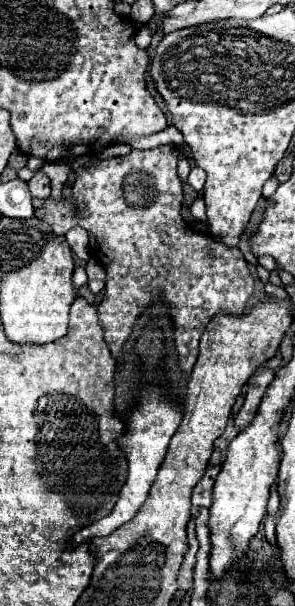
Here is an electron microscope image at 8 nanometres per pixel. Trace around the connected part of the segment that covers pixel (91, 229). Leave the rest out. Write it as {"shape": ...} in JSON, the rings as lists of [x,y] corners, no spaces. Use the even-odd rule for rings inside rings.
{"shape":[[[172,146],[132,150],[126,156],[100,160],[90,168],[86,168],[86,158],[78,158],[70,162],[72,170],[76,172],[72,198],[62,198],[58,202],[48,198],[46,206],[36,210],[36,218],[48,222],[54,234],[66,234],[72,226],[82,226],[90,234],[90,256],[106,270],[106,292],[98,306],[98,314],[114,358],[120,358],[122,344],[130,336],[134,320],[144,310],[142,306],[150,306],[160,298],[166,302],[166,306],[170,306],[168,312],[174,318],[174,338],[180,354],[180,368],[184,374],[190,374],[198,358],[198,342],[206,324],[218,312],[242,314],[246,300],[254,290],[254,278],[238,248],[232,250],[222,246],[222,242],[216,242],[212,236],[200,236],[182,220],[182,184],[176,174],[176,162],[178,156]]]}

